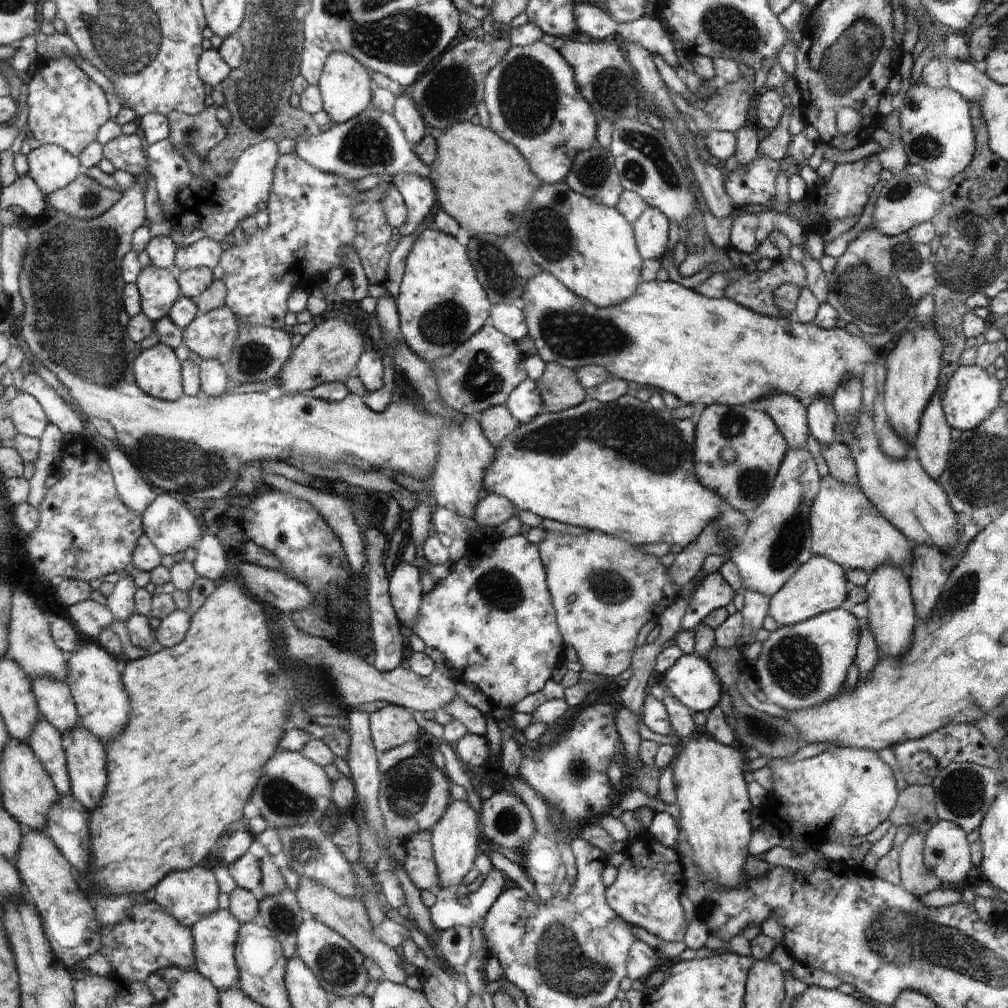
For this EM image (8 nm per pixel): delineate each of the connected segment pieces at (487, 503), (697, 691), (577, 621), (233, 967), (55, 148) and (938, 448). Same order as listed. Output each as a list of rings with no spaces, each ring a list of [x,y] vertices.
[[[485,492],[475,508],[473,518],[480,526],[500,526],[516,513],[518,513],[518,508],[510,499]]]
[[[696,652],[683,654],[664,674],[665,692],[675,696],[691,712],[708,712],[718,705],[722,686],[711,663]]]
[[[543,527],[542,532],[543,537],[538,544],[539,553],[547,569],[547,581],[564,644],[572,648],[583,670],[603,674],[605,677],[618,676],[630,668],[630,658],[635,652],[640,628],[674,602],[671,573],[658,558],[620,537],[593,530],[577,536],[546,531]]]
[[[220,909],[211,915],[205,916],[192,928],[196,939],[197,969],[221,991],[236,987],[239,982],[239,970],[234,951],[240,925],[239,919],[232,914],[231,909]]]
[[[41,144],[31,151],[30,176],[38,182],[45,195],[70,186],[83,172],[81,157],[74,156],[60,145]]]
[[[937,390],[923,412],[922,424],[913,442],[920,464],[936,482],[946,470],[952,442],[951,426],[945,419],[942,397],[942,392]]]

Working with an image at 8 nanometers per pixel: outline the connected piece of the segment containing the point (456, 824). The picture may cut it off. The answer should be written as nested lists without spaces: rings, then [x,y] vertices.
[[[452,801],[442,819],[430,830],[435,863],[439,871],[438,887],[456,886],[472,870],[478,850],[478,814],[468,806],[468,801]]]

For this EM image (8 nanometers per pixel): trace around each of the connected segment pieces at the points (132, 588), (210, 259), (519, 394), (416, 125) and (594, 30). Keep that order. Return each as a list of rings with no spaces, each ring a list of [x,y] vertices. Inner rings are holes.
[[[133,565],[124,571],[116,584],[114,594],[108,598],[108,606],[114,612],[115,618],[124,620],[125,623],[137,612],[137,592],[139,588],[134,576],[130,573],[132,568]]]
[[[205,238],[190,247],[180,248],[177,256],[177,271],[187,271],[195,268],[215,269],[224,256],[224,246],[217,240]]]
[[[530,377],[511,392],[506,406],[519,423],[530,423],[543,410],[543,399],[538,385]]]
[[[408,92],[395,98],[392,114],[396,117],[400,128],[410,144],[418,144],[428,133],[425,118],[422,118],[417,104]]]
[[[580,2],[574,4],[575,21],[577,22],[578,31],[587,34],[594,39],[606,38],[610,32],[618,30],[614,28],[614,20],[592,6],[589,2]]]

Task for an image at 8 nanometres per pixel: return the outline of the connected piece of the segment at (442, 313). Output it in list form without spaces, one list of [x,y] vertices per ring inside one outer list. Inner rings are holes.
[[[425,229],[407,256],[399,295],[394,298],[401,340],[427,363],[450,356],[478,332],[491,312],[490,301],[477,279],[466,248],[452,235]]]

